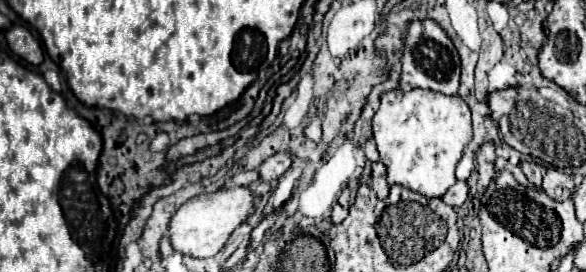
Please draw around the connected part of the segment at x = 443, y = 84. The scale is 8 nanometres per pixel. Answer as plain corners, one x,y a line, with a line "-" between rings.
413,22
405,34
403,50
403,72
401,72
403,90
437,90
447,96
455,96
459,90
459,54
447,34
433,22

